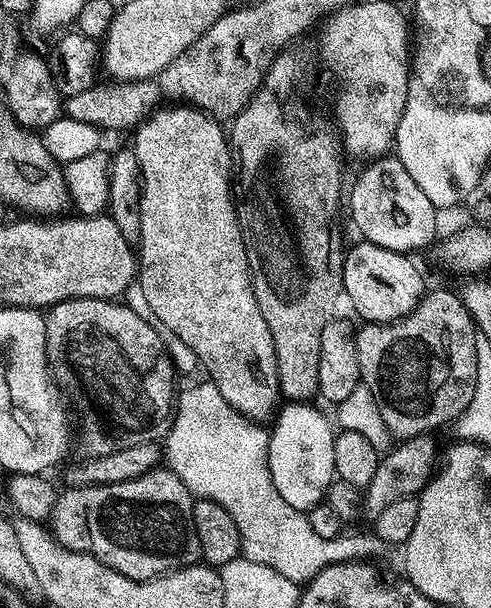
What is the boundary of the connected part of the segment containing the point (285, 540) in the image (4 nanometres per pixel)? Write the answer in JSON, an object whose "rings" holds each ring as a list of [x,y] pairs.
{"rings":[[[210,381],[195,383],[178,392],[175,405],[175,417],[171,420],[171,428],[167,430],[165,440],[166,466],[192,493],[195,499],[212,499],[223,509],[228,510],[233,521],[237,521],[237,529],[241,533],[241,555],[249,561],[257,561],[257,565],[269,565],[269,569],[277,569],[281,577],[289,577],[289,581],[300,585],[310,583],[321,569],[329,569],[329,565],[338,563],[354,563],[356,561],[380,561],[402,556],[404,544],[383,541],[375,535],[374,530],[367,529],[360,535],[340,533],[337,537],[326,539],[321,537],[309,525],[306,514],[298,511],[285,497],[279,495],[277,485],[273,485],[273,477],[269,473],[267,460],[268,428],[262,422],[247,418],[235,409],[225,397],[221,397],[221,389]]]}

